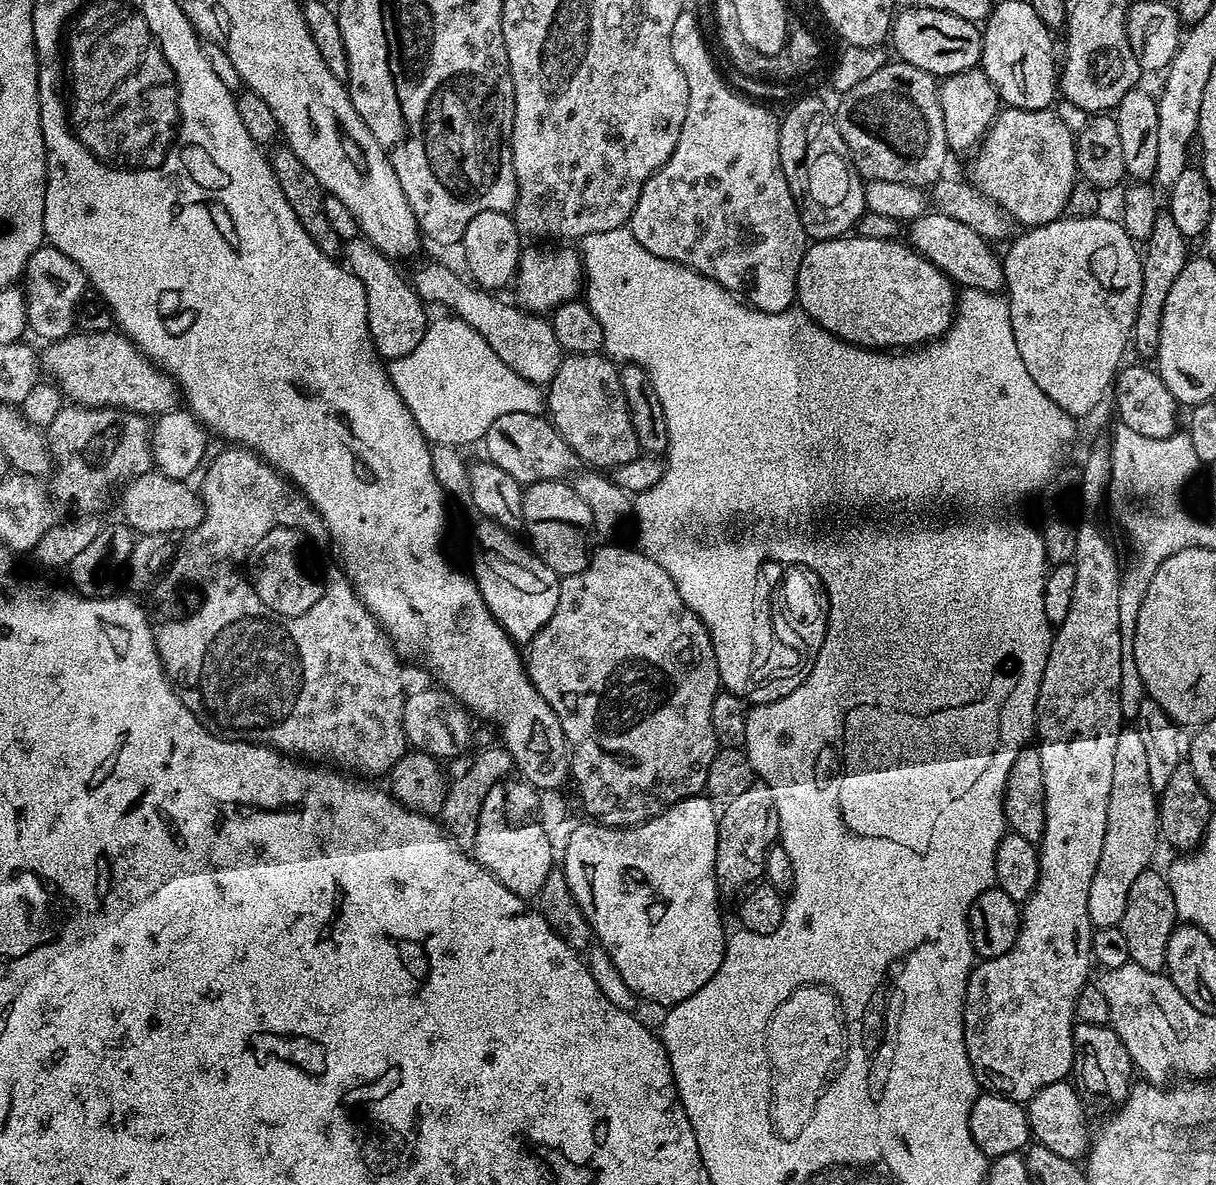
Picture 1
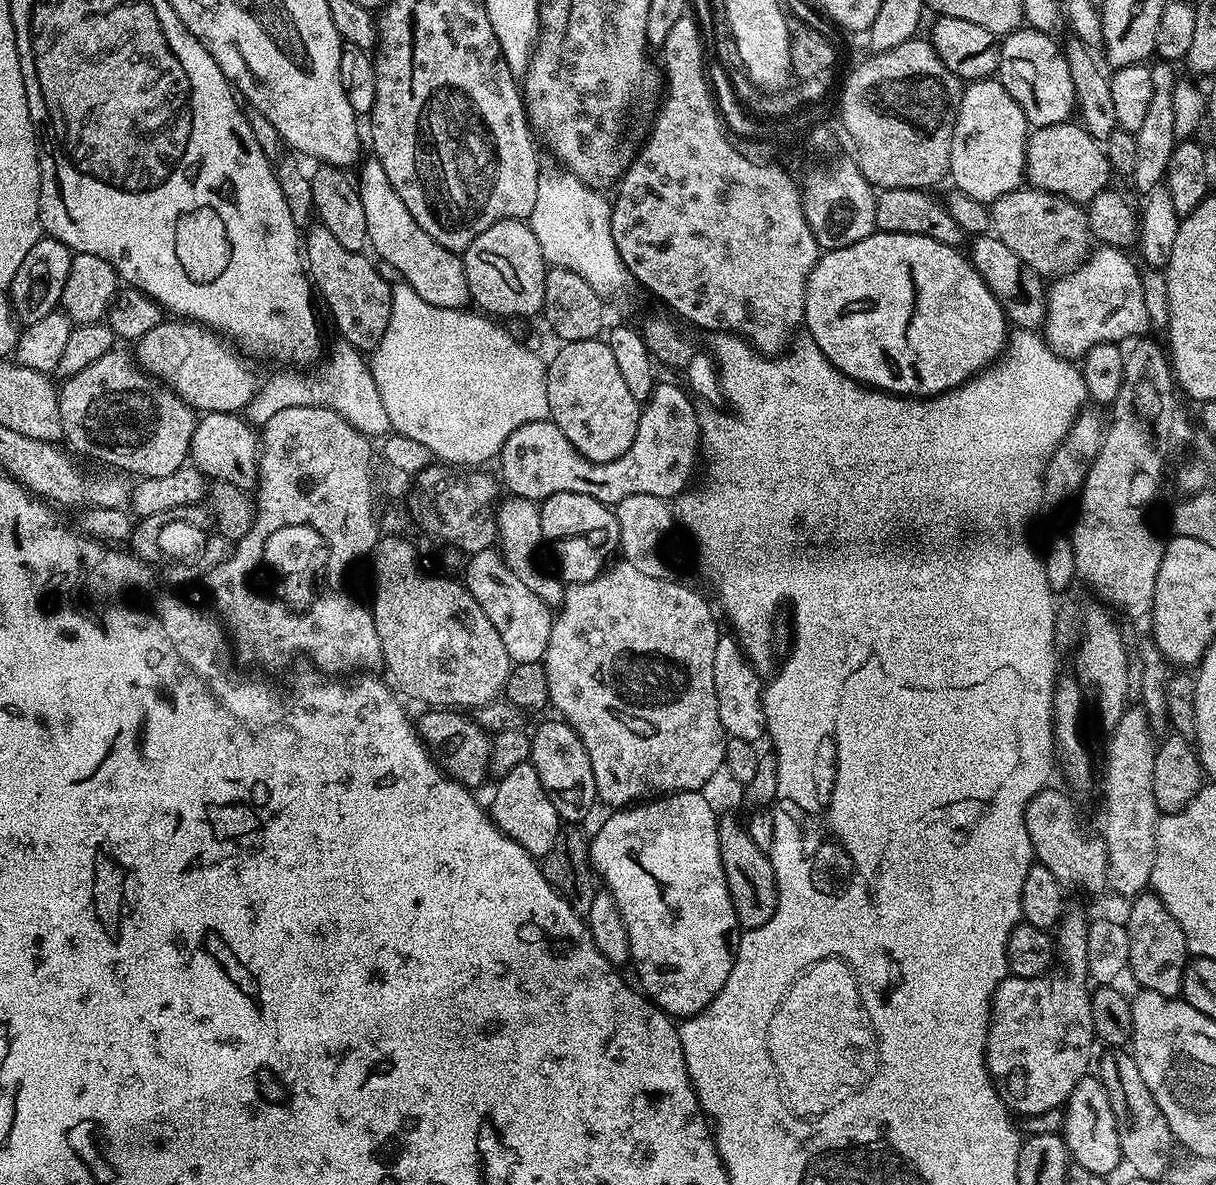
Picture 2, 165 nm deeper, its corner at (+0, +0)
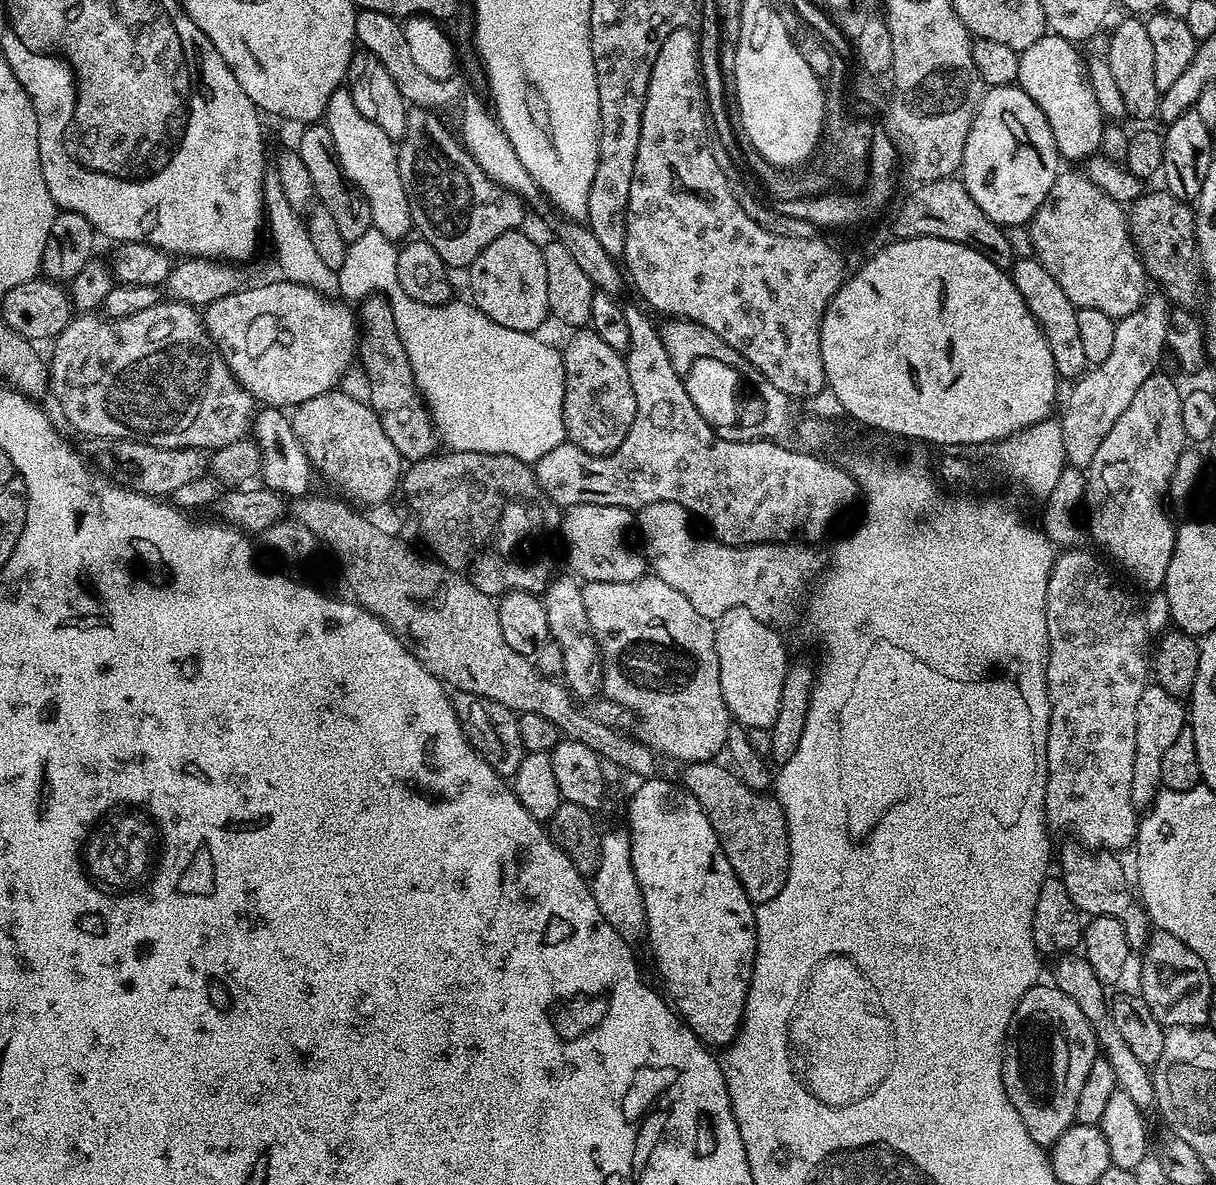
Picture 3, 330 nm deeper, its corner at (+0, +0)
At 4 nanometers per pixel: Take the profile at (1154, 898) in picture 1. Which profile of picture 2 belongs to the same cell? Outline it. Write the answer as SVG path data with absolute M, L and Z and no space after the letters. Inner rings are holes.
M1145 890L1129 904L1132 905L1128 908L1126 927L1130 934L1130 976L1137 980L1140 988L1154 990L1154 994L1179 997L1182 993L1184 971L1190 959L1182 926L1178 926L1174 914L1166 910L1162 898L1155 891Z

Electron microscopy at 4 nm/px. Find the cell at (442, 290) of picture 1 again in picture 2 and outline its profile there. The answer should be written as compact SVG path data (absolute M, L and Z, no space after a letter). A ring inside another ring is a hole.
M374 158L366 160L359 165L358 187L362 210L366 210L366 230L371 251L376 251L384 264L394 266L400 280L410 285L414 294L419 294L432 306L468 308L472 295L466 282L463 259L434 242L434 238L430 238L430 234L426 234L426 230L422 230L418 222L414 222L414 214L406 210L406 202L402 202L402 198L398 198L398 194L390 186L386 170L382 170L382 162Z

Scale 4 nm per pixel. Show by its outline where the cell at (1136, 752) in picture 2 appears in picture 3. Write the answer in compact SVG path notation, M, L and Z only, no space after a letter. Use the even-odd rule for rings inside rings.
M1155 682L1149 683L1142 690L1142 698L1138 698L1134 780L1130 782L1132 803L1137 809L1147 809L1157 792L1161 791L1162 758L1166 750L1170 750L1170 742L1174 742L1174 738L1178 738L1180 731L1186 727L1186 708L1180 704L1183 703L1177 697L1159 688Z

